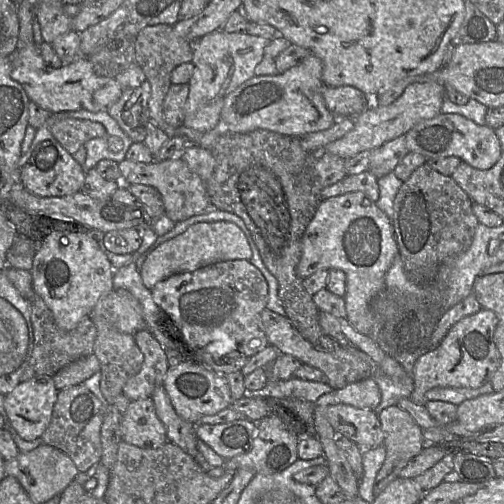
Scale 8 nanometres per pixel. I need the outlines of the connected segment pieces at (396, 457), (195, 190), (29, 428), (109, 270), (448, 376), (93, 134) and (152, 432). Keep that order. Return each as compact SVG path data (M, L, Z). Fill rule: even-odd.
M398 405L385 408L378 418L384 432L386 458L374 482L375 497L399 477L400 471L426 445L423 430L410 414Z
M180 156L167 160L154 160L151 163L137 162L125 158L118 165L121 181L124 184L148 185L159 191L164 202L165 215L175 223L202 214L211 208L206 192L206 183L189 168Z
M40 375L20 382L5 395L5 412L21 438L34 441L45 432L58 391L52 376Z
M54 231L36 251L32 268L32 287L52 312L61 330L69 331L89 316L98 300L113 289L113 267L103 244L86 233Z
M481 308L477 313L458 321L444 339L416 361L412 378L414 389L410 399L420 405L427 401L426 392L433 388L476 389L489 382L500 365L500 354L494 343L497 315Z
M52 114L46 124L54 139L71 155L88 140L106 135L106 129L101 123L69 116L57 116L53 120Z
M152 398L130 401L121 416L120 431L123 441L140 448L157 448L168 441Z

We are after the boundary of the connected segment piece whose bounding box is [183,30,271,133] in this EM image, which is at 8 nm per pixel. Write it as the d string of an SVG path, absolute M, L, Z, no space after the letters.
M217 30L209 33L194 43L192 63L194 71L190 80L189 95L185 104L183 125L201 133L219 128L221 125L221 111L227 96L241 84L255 76L255 67L264 57L264 48L271 39L251 35L244 32L225 32Z

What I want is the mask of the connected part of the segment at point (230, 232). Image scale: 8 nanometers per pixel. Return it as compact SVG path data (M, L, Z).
M229 221L200 222L184 233L171 238L154 249L144 261L140 275L150 290L171 275L192 272L210 264L228 260L250 260L252 250L243 231Z

